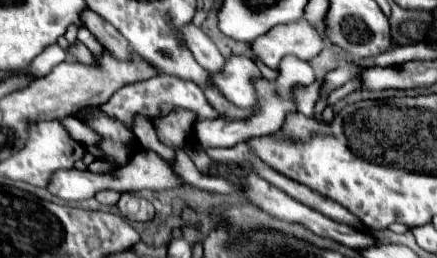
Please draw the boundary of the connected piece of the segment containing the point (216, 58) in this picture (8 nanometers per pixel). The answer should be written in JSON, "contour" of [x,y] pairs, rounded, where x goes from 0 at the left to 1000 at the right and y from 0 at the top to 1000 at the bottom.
{"contour":[[[442,89],[423,97],[419,128],[419,159],[428,167],[428,182],[442,198],[446,236],[469,260],[478,283],[501,283],[515,252],[515,221],[501,205],[501,190],[487,174],[487,159]]]}

